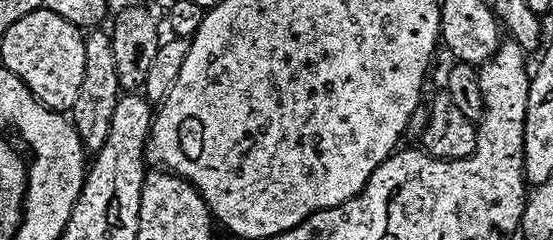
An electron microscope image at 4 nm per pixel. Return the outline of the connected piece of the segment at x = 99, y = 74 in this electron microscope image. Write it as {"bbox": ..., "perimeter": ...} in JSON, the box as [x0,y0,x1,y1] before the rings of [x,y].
{"bbox":[71,29,122,153],"perimeter":[[[93,29],[85,35],[85,64],[83,65],[83,85],[79,85],[79,97],[75,97],[75,105],[71,108],[71,122],[81,139],[86,152],[95,153],[103,149],[107,141],[107,133],[111,130],[111,116],[115,113],[115,105],[122,94],[119,77],[115,73],[115,53],[113,40],[101,29]]]}

